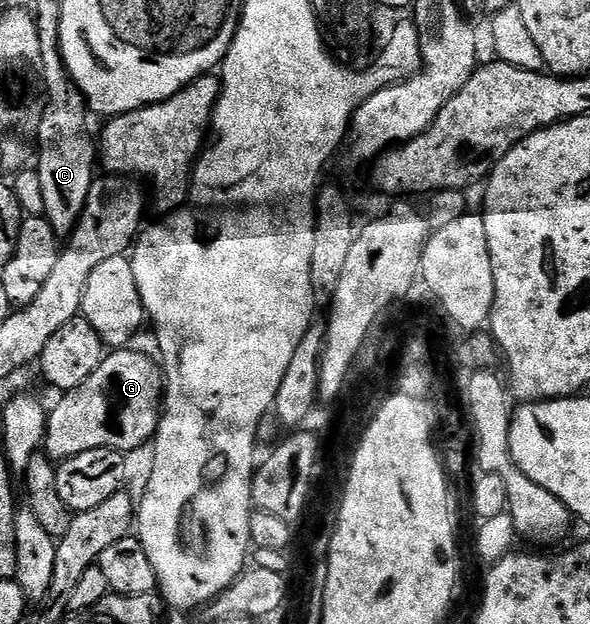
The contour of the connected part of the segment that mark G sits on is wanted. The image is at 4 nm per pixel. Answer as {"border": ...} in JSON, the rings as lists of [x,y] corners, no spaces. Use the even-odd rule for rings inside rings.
{"border":[[[116,349],[105,354],[103,361],[72,391],[65,391],[59,396],[56,408],[47,412],[48,429],[44,432],[43,450],[49,459],[63,461],[78,453],[86,453],[90,449],[110,447],[113,451],[131,453],[139,449],[143,443],[151,444],[156,438],[156,429],[160,426],[162,414],[162,396],[164,394],[165,376],[162,367],[155,358],[143,355],[133,349]]]}

